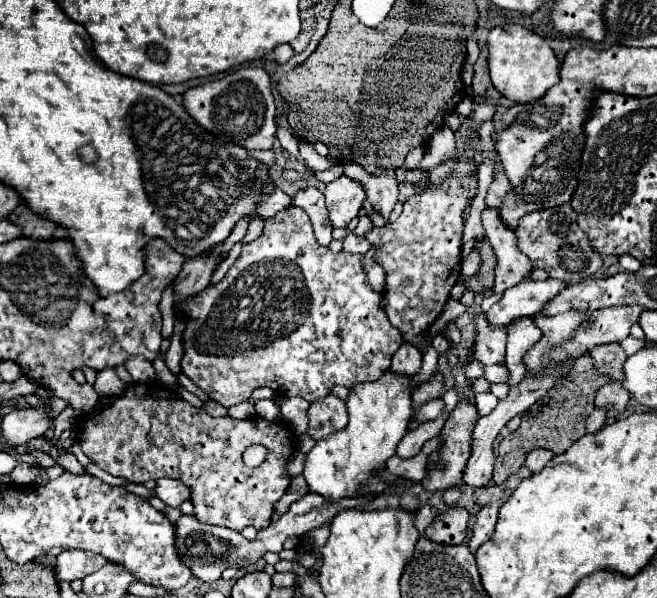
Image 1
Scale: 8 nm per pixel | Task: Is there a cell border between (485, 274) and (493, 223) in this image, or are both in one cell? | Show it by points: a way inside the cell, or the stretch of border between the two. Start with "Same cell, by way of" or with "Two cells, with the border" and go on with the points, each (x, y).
Two cells, with the border (486, 237), (489, 240), (489, 245), (492, 245), (492, 248), (494, 249), (495, 257), (497, 260), (496, 267), (494, 270), (494, 285), (490, 293)

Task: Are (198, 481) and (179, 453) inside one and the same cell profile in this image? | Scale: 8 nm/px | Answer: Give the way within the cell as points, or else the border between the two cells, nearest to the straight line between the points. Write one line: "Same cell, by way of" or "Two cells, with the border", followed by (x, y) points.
Same cell, by way of (188, 481), (183, 460)

